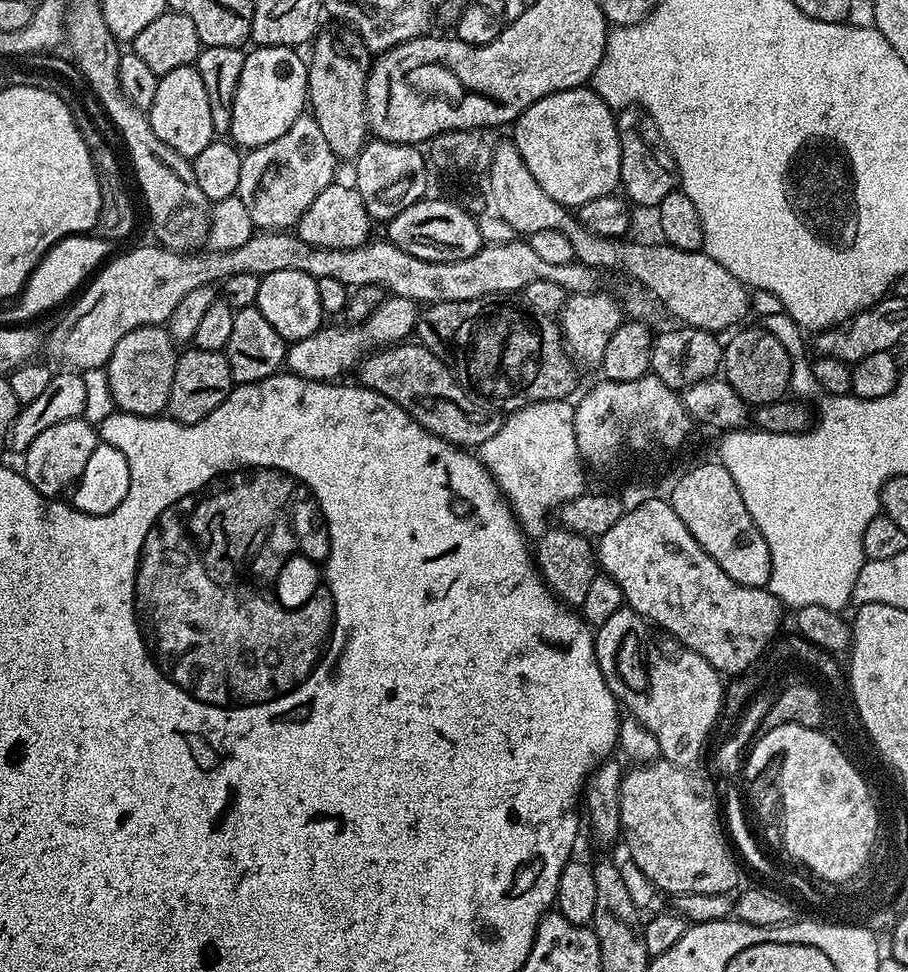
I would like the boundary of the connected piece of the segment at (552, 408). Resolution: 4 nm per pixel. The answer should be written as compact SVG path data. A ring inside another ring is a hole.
M571 399L528 404L511 413L505 419L502 430L498 430L498 434L492 435L491 438L486 438L486 442L482 442L479 446L480 461L484 463L488 473L496 479L504 499L511 504L512 514L523 528L525 537L538 538L542 535L550 524L546 518L548 510L559 509L561 504L585 491L584 476L579 468L582 460L574 434L575 413L576 409Z

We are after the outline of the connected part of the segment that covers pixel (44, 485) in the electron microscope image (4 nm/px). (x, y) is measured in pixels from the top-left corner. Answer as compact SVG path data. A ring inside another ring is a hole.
M71 420L70 422L58 422L58 426L50 426L30 442L28 451L23 453L22 471L24 477L42 493L43 496L59 497L60 492L66 493L77 483L86 468L86 462L98 443L98 432L87 420Z

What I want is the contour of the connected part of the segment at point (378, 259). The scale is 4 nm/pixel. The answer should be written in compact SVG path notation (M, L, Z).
M260 230L248 241L243 242L242 246L238 246L237 249L230 249L225 252L206 250L203 251L204 254L171 252L169 248L161 248L155 243L149 242L149 244L142 245L141 248L132 248L129 252L122 253L121 256L113 255L87 281L83 291L71 301L71 304L73 303L72 309L61 318L60 325L49 336L46 336L46 348L49 348L54 355L61 356L68 363L65 365L69 369L104 368L110 354L114 354L114 346L118 346L118 342L123 336L130 334L130 330L138 330L142 326L150 326L151 324L167 325L178 306L178 302L182 302L182 298L186 298L186 294L190 294L190 290L207 288L227 277L246 274L247 272L262 277L274 270L302 270L302 274L310 274L317 281L322 278L335 278L336 281L347 284L349 289L352 290L368 285L379 285L380 288L387 290L391 295L410 298L417 302L423 302L425 305L437 304L438 302L466 302L467 300L477 300L483 296L520 294L523 293L526 286L530 286L530 282L538 282L539 280L558 282L558 286L562 286L565 293L568 294L588 294L595 289L592 287L595 286L596 276L598 276L597 269L588 268L585 264L579 262L555 264L552 260L543 260L540 257L539 250L531 248L528 244L485 243L473 256L462 258L458 262L426 262L422 258L414 258L414 254L406 254L406 250L394 246L387 239L375 240L373 239L367 244L350 250L330 250L329 248L310 246L310 242L302 242L300 236L288 230Z

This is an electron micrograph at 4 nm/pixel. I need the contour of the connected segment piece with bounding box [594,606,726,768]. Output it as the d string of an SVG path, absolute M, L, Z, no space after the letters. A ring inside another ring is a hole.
M627 606L619 608L610 618L606 618L604 625L595 629L594 639L598 666L610 690L627 711L628 708L632 711L629 712L631 719L644 724L654 734L654 738L658 738L661 757L683 768L695 765L694 762L699 758L716 719L721 719L722 716L726 688L722 683L721 673L717 672L714 666L710 666L706 658L702 658L679 640L661 634L651 623L646 622L644 617Z

